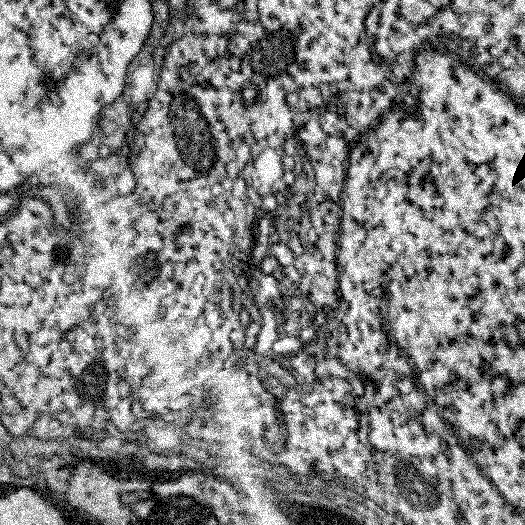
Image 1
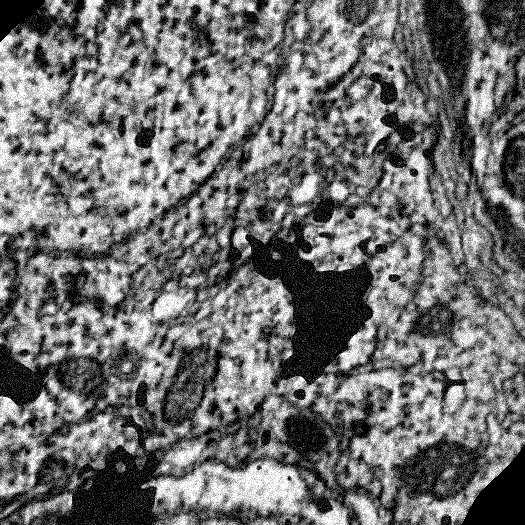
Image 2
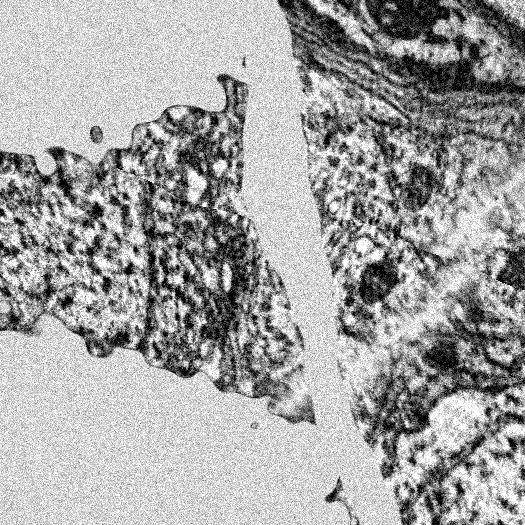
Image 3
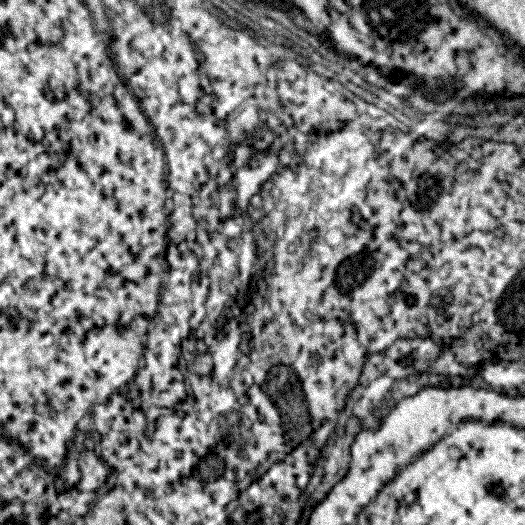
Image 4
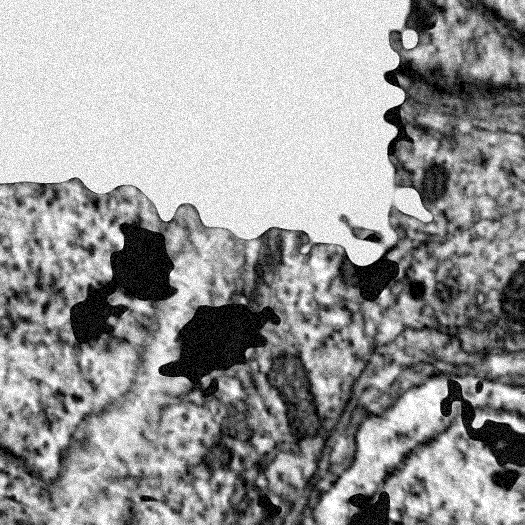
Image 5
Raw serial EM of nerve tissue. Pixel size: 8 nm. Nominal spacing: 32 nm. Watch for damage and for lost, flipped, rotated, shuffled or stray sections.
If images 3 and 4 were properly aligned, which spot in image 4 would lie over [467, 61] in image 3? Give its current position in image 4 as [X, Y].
[461, 67]

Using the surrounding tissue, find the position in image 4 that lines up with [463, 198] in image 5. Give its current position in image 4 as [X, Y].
[457, 208]

